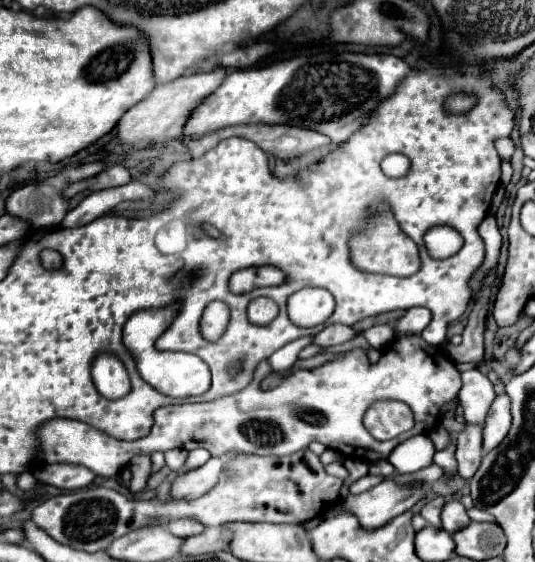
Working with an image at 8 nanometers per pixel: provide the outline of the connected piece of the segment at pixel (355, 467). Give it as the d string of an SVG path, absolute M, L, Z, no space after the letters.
M347 458L344 465L349 471L348 478L344 481L340 490L340 498L345 498L349 494L349 486L359 478L368 475L369 465L367 462L356 458Z

